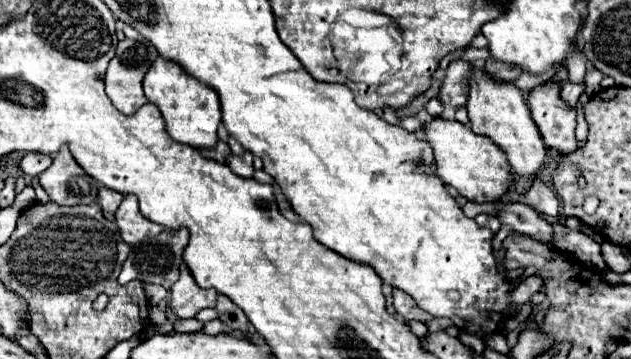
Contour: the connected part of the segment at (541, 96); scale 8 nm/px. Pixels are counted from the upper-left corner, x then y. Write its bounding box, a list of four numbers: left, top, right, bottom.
[527,80,577,154]

